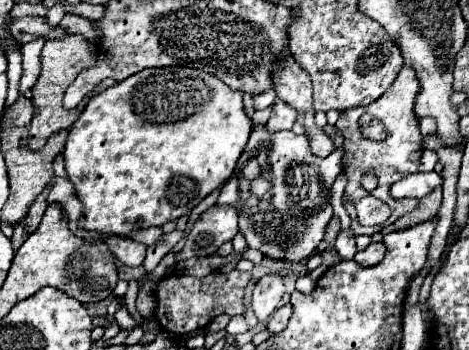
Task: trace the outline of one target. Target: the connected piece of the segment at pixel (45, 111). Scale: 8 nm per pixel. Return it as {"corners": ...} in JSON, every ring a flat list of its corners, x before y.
{"corners":[[67,35,65,39,49,39,43,47,43,69,41,69,41,77,39,81,35,83,35,87,31,89,33,93,33,105,35,105,35,117,29,125,29,149,33,151,39,151,45,147,47,139,55,133,55,131,61,131,61,129,69,129,77,117,81,115,85,103,81,103,77,109,65,109,63,107,63,93,65,89,75,81,75,77,95,65,95,59,97,59,97,51,95,47,89,43,89,51,87,51,87,39,83,35]]}

